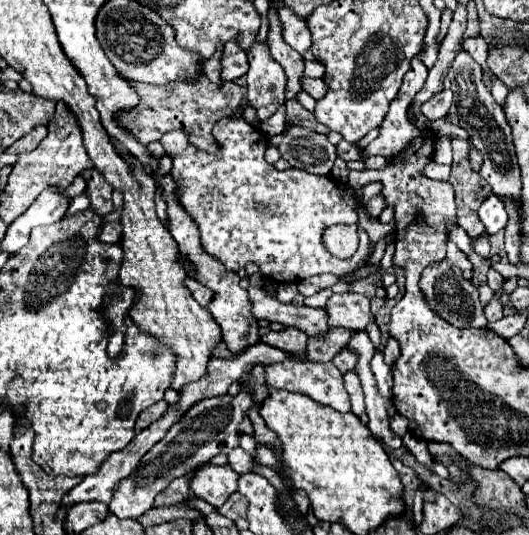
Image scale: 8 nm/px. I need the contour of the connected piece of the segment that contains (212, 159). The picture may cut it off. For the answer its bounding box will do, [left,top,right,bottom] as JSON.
[161,117,373,281]

